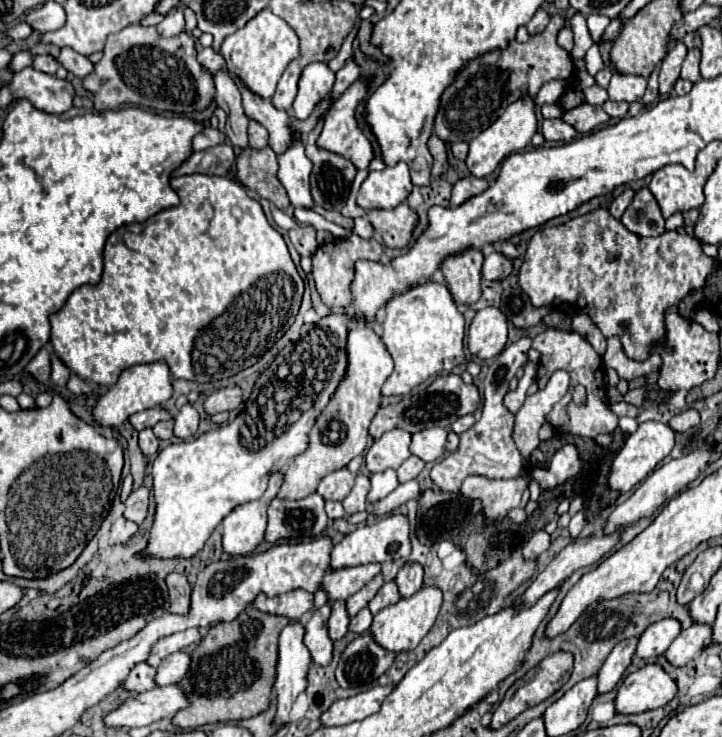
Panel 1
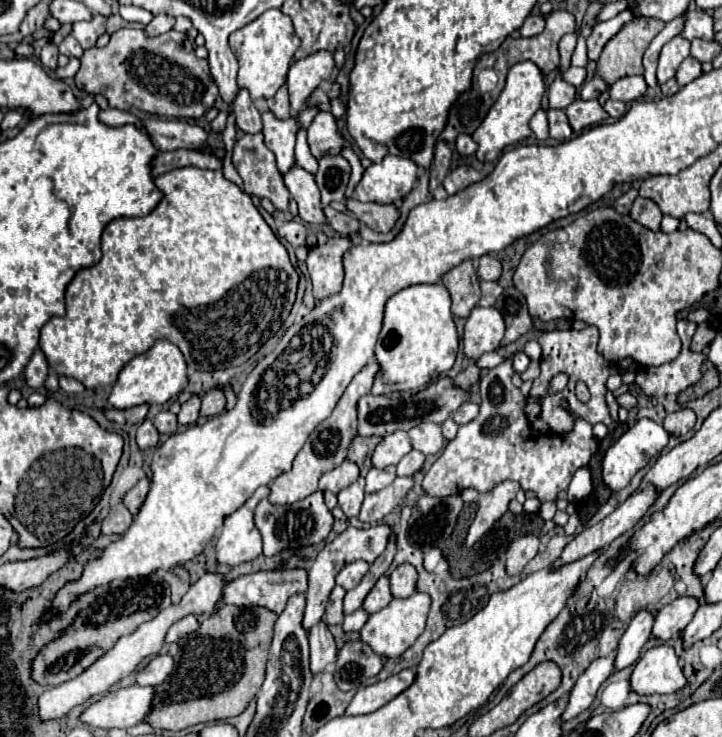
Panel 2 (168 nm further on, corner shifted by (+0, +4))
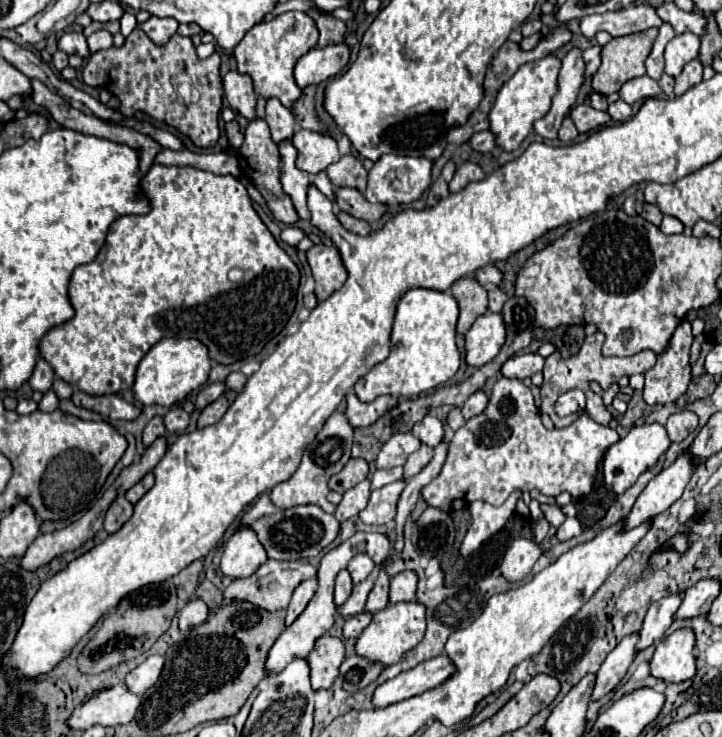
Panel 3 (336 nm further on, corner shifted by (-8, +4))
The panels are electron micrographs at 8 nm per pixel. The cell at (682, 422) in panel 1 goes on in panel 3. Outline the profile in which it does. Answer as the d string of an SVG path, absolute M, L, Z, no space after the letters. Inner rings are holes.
M681 410L681 412L675 412L675 414L669 416L665 428L667 428L669 438L673 442L681 442L689 436L689 432L693 432L697 428L697 424L699 424L699 418L697 418L695 412Z

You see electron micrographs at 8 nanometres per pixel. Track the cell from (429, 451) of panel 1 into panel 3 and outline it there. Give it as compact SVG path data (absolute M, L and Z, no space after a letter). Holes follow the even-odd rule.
M425 416L421 422L417 422L411 430L411 434L415 434L415 438L419 438L423 444L435 448L441 440L443 440L443 424L441 420L437 420L435 416Z

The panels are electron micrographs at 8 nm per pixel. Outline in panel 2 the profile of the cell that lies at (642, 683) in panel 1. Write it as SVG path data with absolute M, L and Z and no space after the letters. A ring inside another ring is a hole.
M669 644L649 648L635 664L631 688L637 694L671 694L685 686L679 658Z

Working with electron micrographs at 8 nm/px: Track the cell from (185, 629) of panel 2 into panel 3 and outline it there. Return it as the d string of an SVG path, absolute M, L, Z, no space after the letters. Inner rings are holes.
M193 598L185 606L181 606L181 610L177 612L177 618L179 618L179 630L187 632L193 626L199 626L207 620L207 606L203 600Z

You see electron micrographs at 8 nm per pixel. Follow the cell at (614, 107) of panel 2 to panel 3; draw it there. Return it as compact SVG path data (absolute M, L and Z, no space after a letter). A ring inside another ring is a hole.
M617 100L617 102L613 102L613 104L609 106L607 112L611 114L611 118L613 118L615 122L625 122L625 120L631 116L631 106L629 106L627 102L623 102L623 100Z

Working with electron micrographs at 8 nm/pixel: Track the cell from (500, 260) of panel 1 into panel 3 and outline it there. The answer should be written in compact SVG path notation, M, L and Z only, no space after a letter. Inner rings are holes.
M487 264L487 266L483 266L483 268L479 268L477 272L475 272L475 278L479 280L479 284L501 284L501 280L503 280L503 274L501 274L501 270L495 266L495 264Z

